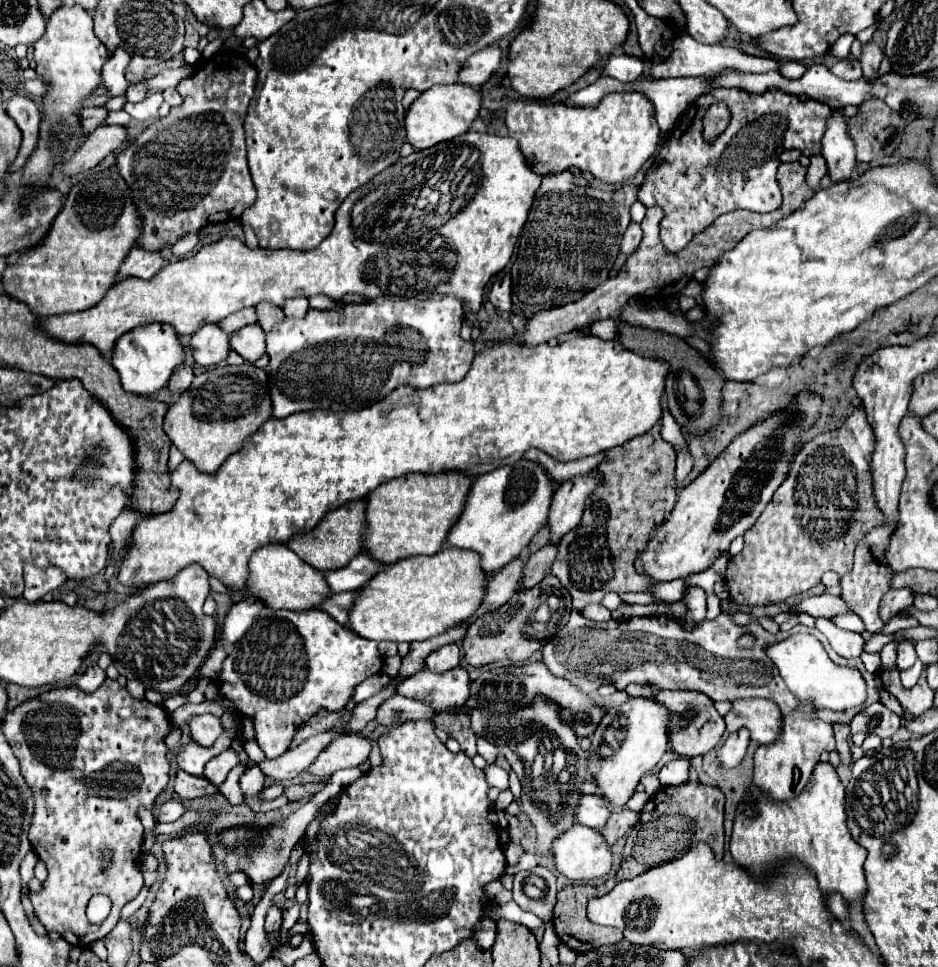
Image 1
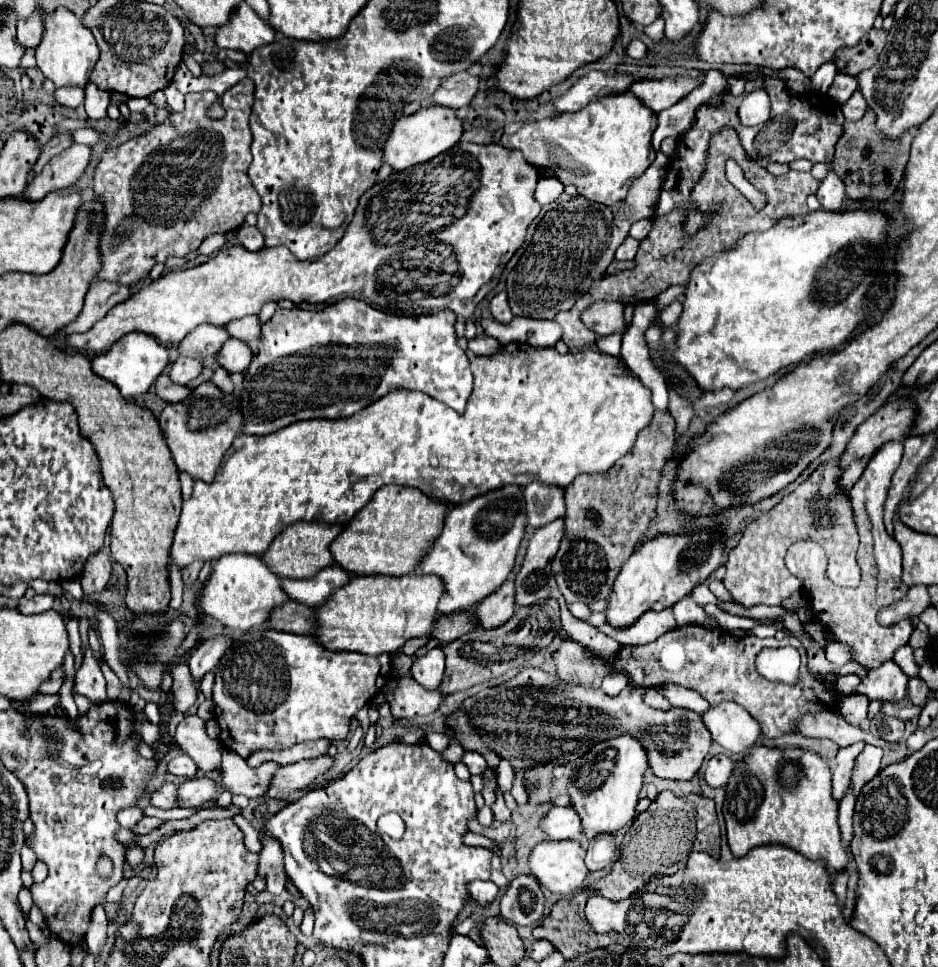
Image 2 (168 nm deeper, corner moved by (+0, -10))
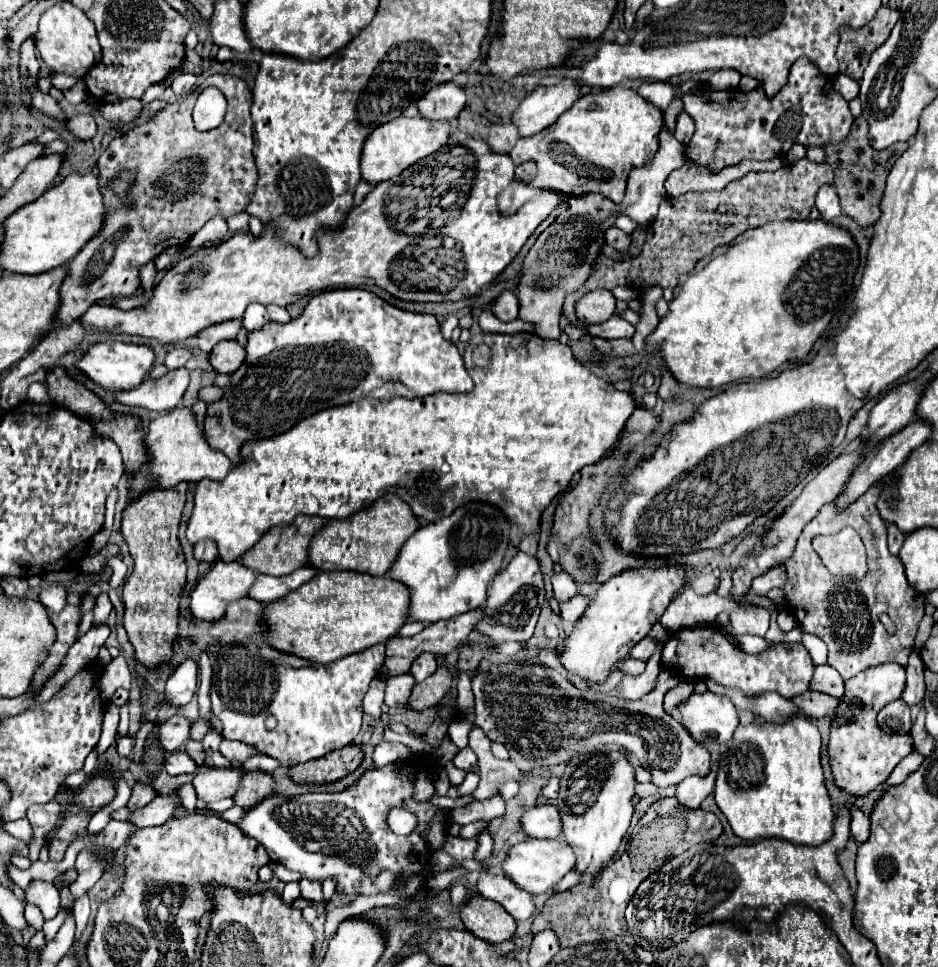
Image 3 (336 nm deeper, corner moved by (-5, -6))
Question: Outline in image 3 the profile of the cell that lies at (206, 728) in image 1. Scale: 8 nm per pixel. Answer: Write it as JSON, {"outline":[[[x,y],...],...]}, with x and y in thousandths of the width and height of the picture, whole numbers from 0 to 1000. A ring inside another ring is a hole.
{"outline":[[[183,740],[171,749],[168,765],[177,778],[188,778],[203,763],[205,749],[196,740]]]}

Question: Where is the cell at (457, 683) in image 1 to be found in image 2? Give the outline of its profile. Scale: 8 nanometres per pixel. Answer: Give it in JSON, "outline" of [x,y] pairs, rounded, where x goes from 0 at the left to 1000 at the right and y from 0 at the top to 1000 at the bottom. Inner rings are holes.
{"outline":[[[428,699],[423,705],[423,711],[408,714],[408,720],[413,728],[417,730],[419,743],[442,743],[442,740],[455,740],[466,734],[468,726],[474,722],[466,714],[453,714],[449,707],[445,707],[438,699]]]}

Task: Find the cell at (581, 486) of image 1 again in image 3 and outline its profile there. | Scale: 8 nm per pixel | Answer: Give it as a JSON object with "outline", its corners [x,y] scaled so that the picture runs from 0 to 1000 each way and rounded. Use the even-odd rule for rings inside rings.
{"outline":[[[552,571],[548,579],[539,585],[539,589],[535,589],[527,598],[527,604],[522,606],[522,616],[516,627],[518,637],[514,643],[510,643],[510,651],[531,666],[542,662],[563,662],[569,656],[569,647],[580,627],[580,614],[582,608],[576,579],[561,571]]]}

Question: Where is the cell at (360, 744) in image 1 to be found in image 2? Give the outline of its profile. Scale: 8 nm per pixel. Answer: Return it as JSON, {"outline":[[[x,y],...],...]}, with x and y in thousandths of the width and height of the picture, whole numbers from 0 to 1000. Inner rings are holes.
{"outline":[[[340,782],[334,786],[321,786],[314,790],[300,792],[295,800],[291,800],[291,807],[287,809],[287,819],[283,821],[285,825],[297,825],[306,827],[310,819],[321,819],[332,811],[340,800],[349,798],[349,794],[355,790],[355,784],[351,782]]]}

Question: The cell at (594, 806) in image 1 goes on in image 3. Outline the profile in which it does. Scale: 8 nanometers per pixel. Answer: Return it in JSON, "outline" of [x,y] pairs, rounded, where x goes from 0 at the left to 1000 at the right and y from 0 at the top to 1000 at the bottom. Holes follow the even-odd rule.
{"outline":[[[569,834],[559,840],[557,856],[565,867],[597,867],[599,846],[593,834]]]}

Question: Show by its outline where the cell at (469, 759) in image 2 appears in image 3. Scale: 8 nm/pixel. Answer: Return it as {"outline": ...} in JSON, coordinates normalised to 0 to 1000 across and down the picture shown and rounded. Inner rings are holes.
{"outline":[[[497,771],[497,774],[493,774],[486,782],[484,782],[484,792],[486,794],[493,794],[493,796],[497,796],[497,798],[501,798],[507,790],[510,790],[510,784],[507,784],[507,780]]]}

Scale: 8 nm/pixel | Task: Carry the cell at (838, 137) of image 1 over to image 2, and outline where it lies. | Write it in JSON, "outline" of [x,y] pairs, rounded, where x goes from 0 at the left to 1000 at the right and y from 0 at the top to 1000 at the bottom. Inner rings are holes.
{"outline":[[[884,176],[882,184],[875,188],[869,203],[875,209],[877,217],[894,219],[899,215],[899,209],[901,209],[901,190],[897,188],[897,184],[888,176]]]}

